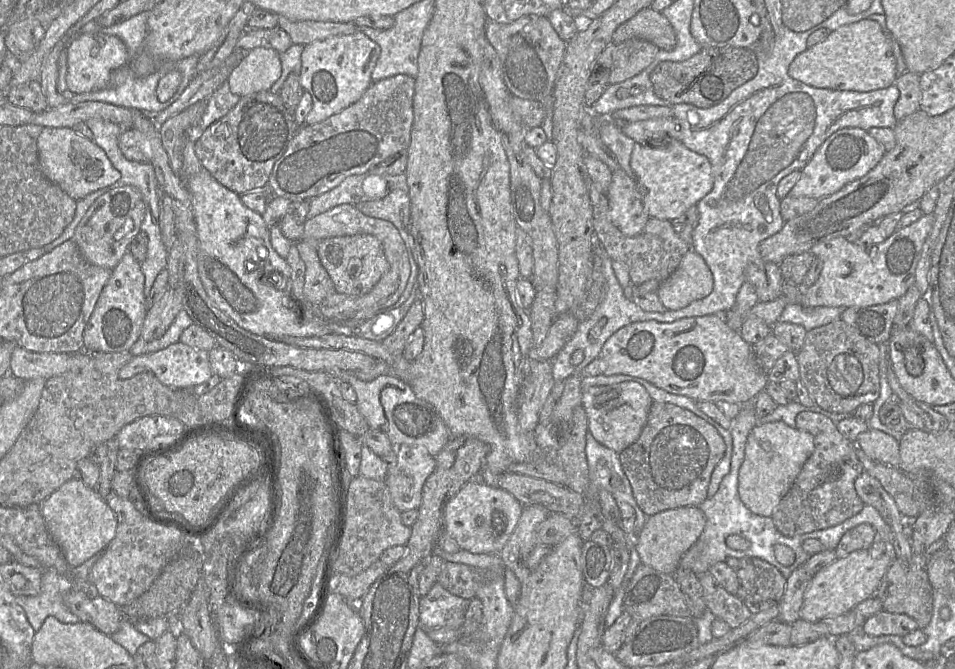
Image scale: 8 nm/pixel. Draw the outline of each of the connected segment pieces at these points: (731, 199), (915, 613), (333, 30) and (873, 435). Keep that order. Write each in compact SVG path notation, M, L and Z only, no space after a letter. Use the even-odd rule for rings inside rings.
M782 24L777 31L773 32L772 37L766 40L763 32L761 41L750 47L753 48L758 60L758 72L754 78L735 89L723 102L709 109L697 108L690 104L671 105L673 117L680 121L683 128L682 143L691 151L705 156L712 168L713 188L696 205L699 222L693 232L690 246L691 250L703 257L712 273L713 290L711 293L678 310L645 311L632 298L625 295L624 289L614 274L613 260L601 244L595 241L595 253L602 259L607 292L594 312L585 321L579 323L573 337L552 359L552 375L555 383L564 382L569 377L582 372L600 355L605 342L620 328L631 323L649 320L666 323L710 314L725 317L725 313L735 304L739 289L745 282L745 268L749 263L762 259L759 252L761 242L778 233L785 223L781 215L780 199L777 196L779 182L791 172L801 171L823 142L840 129L861 128L868 132L871 128L893 129L895 127L898 120L893 110L900 96L899 89L895 85L870 92L840 91L815 88L788 75L791 62L797 55L808 49L807 38L814 31L816 30L794 32ZM602 318L606 319L606 325L598 336L591 337L591 330ZM575 351L584 353L584 359L578 366L571 363L571 357Z
M914 554L909 563L901 562L896 558L888 568L874 596L882 603L882 610L906 614L918 624L918 629L925 628L933 614L933 589L926 572L927 554Z
M278 15L278 27L290 36L293 44L303 46L333 36L353 34L360 29L353 22L293 21L282 15Z
M869 428L867 431L858 435L855 444L869 458L886 465L899 467L900 444L893 436L880 430Z

